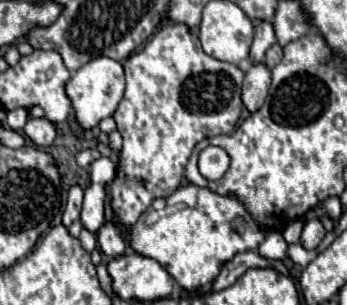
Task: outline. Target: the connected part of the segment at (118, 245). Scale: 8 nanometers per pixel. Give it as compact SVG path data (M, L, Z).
M109 222L109 224L101 226L97 242L99 242L103 254L107 254L111 258L121 256L125 252L125 238L123 238L123 234L121 234L121 230L115 222Z

